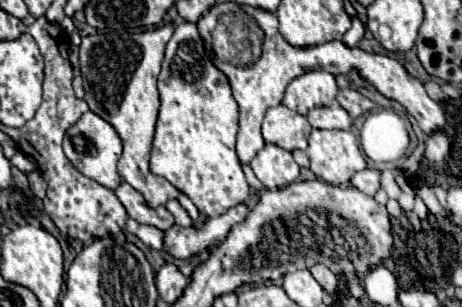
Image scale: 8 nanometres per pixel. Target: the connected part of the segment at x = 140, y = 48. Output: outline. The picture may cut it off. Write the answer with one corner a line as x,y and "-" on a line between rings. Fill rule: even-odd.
165,25
155,31
143,31
121,39
117,33
87,35
81,41
81,75
85,87
85,101
93,113
109,121
123,141
123,155
119,159
119,175
135,191
139,191
149,207
165,205
171,197
179,197
179,189
159,175
149,171
149,153
155,133
155,121
159,111
157,77
165,45
173,35
173,27

